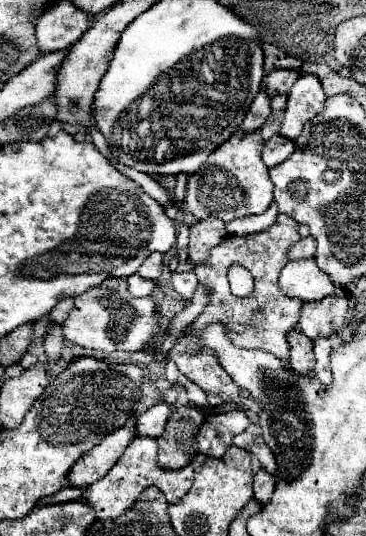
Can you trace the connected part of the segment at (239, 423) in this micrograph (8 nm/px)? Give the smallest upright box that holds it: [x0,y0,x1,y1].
[196,409,250,457]

